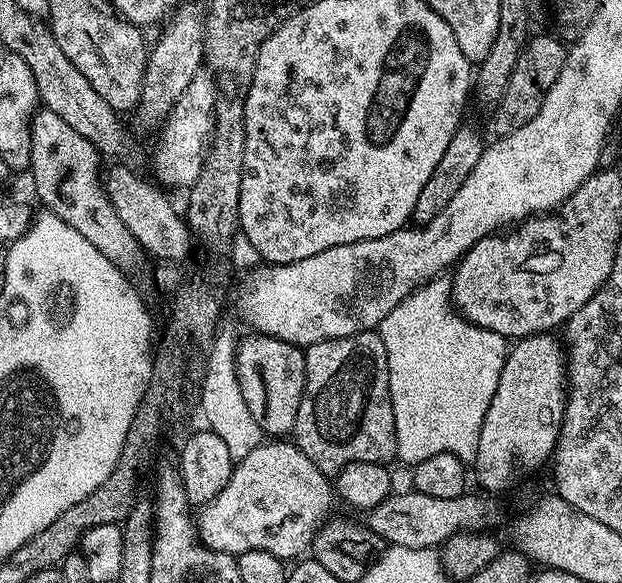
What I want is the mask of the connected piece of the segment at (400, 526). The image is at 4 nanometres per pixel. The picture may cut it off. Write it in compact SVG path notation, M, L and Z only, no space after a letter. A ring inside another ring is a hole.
M408 489L404 495L392 493L381 505L366 512L366 530L372 536L384 539L384 544L390 546L407 546L409 549L442 548L449 537L458 535L461 531L483 531L491 519L491 503L482 494L470 495L464 493L455 499L445 497L429 497Z

